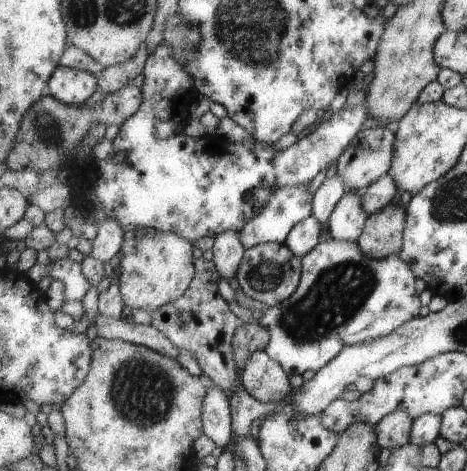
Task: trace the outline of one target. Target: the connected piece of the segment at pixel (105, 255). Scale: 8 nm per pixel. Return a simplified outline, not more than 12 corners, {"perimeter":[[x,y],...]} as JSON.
{"perimeter":[[108,217],[92,242],[91,257],[109,262],[125,243],[119,219]]}

